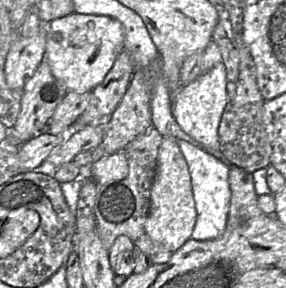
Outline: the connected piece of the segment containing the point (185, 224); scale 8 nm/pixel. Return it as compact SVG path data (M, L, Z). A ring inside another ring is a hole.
M165 137L158 152L157 168L150 195L150 211L145 231L152 240L171 252L178 250L191 238L196 222L196 204L191 175L178 140Z

